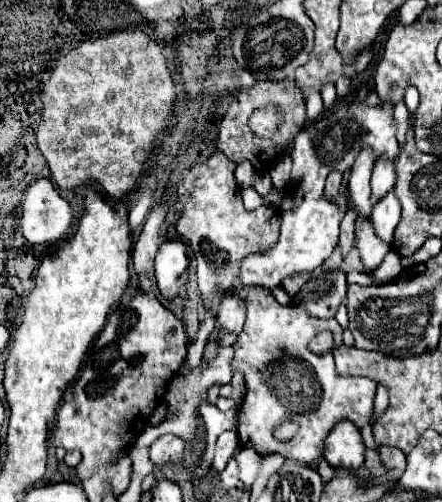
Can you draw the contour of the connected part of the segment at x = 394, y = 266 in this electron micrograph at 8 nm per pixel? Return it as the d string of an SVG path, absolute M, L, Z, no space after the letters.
M390 249L388 255L386 255L386 259L382 261L382 265L380 265L378 269L374 269L370 275L372 275L374 279L378 279L378 281L386 281L386 279L390 281L390 279L398 277L400 271L402 271L400 257L398 257L398 253L396 253L394 249Z

